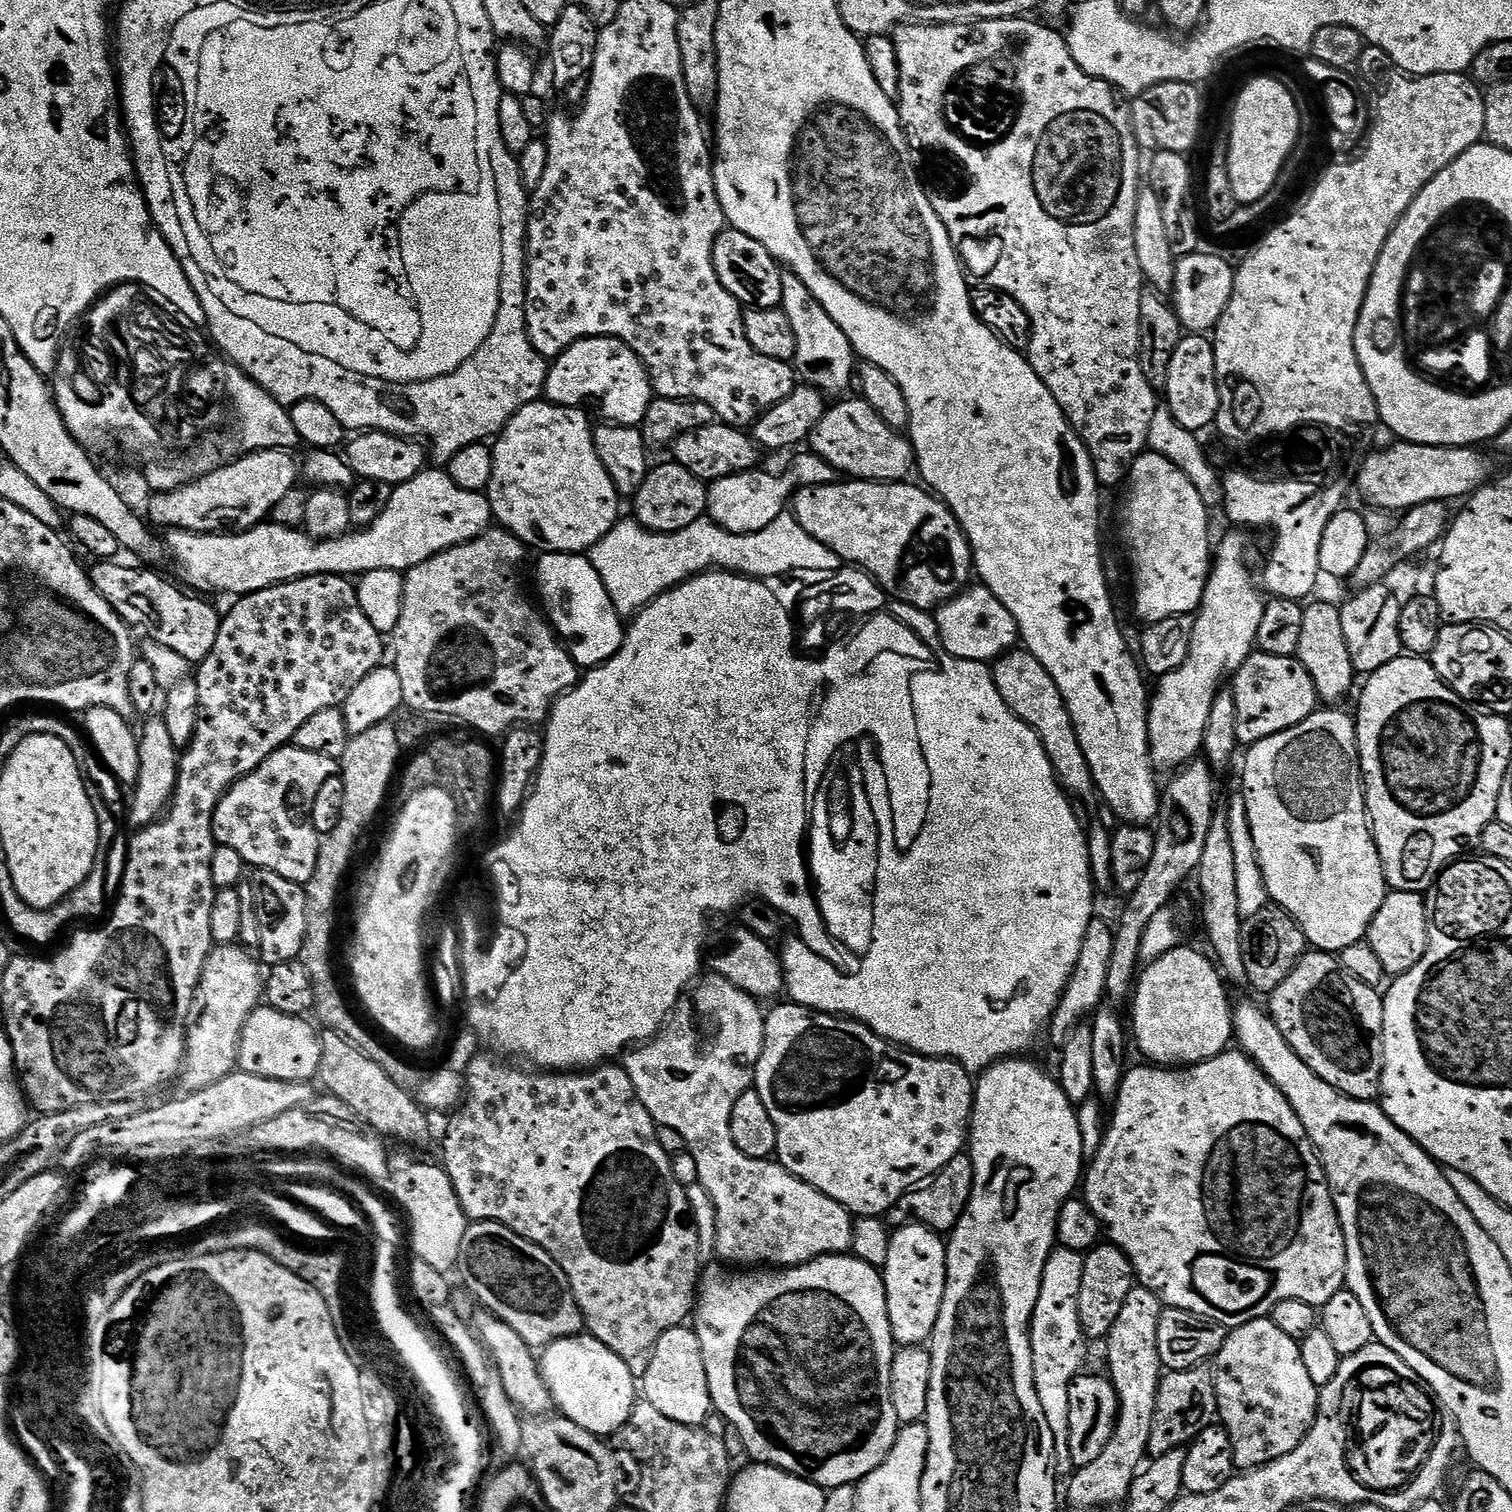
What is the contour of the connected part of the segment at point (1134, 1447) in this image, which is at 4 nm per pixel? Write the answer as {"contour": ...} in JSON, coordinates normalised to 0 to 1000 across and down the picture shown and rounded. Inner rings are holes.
{"contour":[[[750,851],[745,856],[745,861],[737,872],[731,884],[733,889],[733,907],[741,927],[738,944],[731,954],[729,962],[718,970],[710,973],[706,981],[706,992],[712,997],[733,997],[735,995],[743,995],[750,980],[753,972],[757,965],[761,946],[765,932],[765,920],[767,916],[769,903],[766,896],[766,872],[769,863],[759,852]]]}

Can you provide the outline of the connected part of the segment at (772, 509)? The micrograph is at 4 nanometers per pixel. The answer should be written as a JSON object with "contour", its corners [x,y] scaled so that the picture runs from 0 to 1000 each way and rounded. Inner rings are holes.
{"contour":[[[536,298],[528,299],[526,300],[527,302],[524,303],[524,308],[517,313],[516,317],[511,312],[498,311],[470,318],[468,320],[468,343],[478,348],[481,352],[496,353],[502,349],[509,348],[512,343],[519,341],[528,323],[554,319],[554,313],[552,308],[549,308],[549,306],[546,306]]]}

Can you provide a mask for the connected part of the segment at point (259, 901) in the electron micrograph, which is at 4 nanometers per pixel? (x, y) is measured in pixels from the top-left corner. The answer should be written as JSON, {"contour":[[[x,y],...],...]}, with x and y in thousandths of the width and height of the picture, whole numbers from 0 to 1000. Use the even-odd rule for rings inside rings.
{"contour":[[[175,574],[169,575],[166,579],[168,602],[171,607],[171,616],[173,621],[171,628],[171,634],[177,639],[196,634],[202,626],[201,621],[202,620],[202,594],[204,591],[202,585],[192,583],[187,581],[187,578],[181,578],[181,575]]]}

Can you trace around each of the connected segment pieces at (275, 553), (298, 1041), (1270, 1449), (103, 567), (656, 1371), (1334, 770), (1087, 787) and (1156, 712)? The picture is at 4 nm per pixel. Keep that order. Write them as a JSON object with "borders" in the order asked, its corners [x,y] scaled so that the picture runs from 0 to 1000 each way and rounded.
{"borders":[[[[281,311],[271,316],[271,319],[261,321],[258,332],[255,332],[255,337],[253,337],[253,340],[250,340],[245,347],[237,351],[231,351],[220,357],[208,358],[200,351],[175,345],[165,349],[163,352],[155,353],[130,353],[114,351],[110,353],[110,362],[112,368],[116,370],[122,385],[128,388],[126,390],[132,392],[140,390],[143,392],[151,392],[153,396],[158,396],[180,389],[182,386],[187,386],[188,384],[198,384],[200,381],[235,382],[245,377],[261,377],[267,380],[296,362],[316,356],[323,351],[326,344],[325,333],[320,325],[312,325],[300,321],[296,312]]],[[[177,665],[170,667],[161,677],[159,685],[158,708],[177,714],[206,715],[212,708],[212,685],[204,676],[202,673],[187,671]]],[[[841,872],[824,874],[813,880],[808,893],[803,898],[804,911],[804,933],[806,941],[815,954],[815,967],[818,972],[827,972],[843,967],[861,954],[870,940],[870,931],[873,929],[873,919],[866,911],[858,886],[848,882]]],[[[63,372],[60,376],[60,383],[65,393],[73,399],[74,403],[81,409],[85,416],[95,415],[95,421],[102,425],[107,425],[107,427],[112,427],[112,430],[116,430],[117,433],[120,433],[120,435],[124,437],[125,440],[132,440],[142,430],[142,425],[144,425],[144,417],[146,416],[146,405],[143,405],[143,402],[140,399],[137,399],[135,397],[132,397],[132,394],[124,394],[122,392],[118,392],[111,384],[108,384],[103,379],[103,377],[96,377],[95,375],[84,376],[79,372]]],[[[455,877],[444,878],[435,885],[430,903],[425,911],[425,923],[440,938],[451,940],[454,943],[463,943],[468,936],[472,936],[471,923],[467,911],[467,901],[464,898],[464,890],[462,882]]],[[[878,467],[875,470],[868,471],[863,476],[858,478],[858,480],[853,480],[840,488],[835,488],[835,491],[825,495],[825,501],[823,503],[821,531],[824,533],[827,552],[829,554],[829,562],[833,571],[839,596],[843,600],[849,601],[857,608],[857,612],[862,616],[863,622],[868,628],[885,631],[890,628],[890,626],[899,624],[904,620],[909,604],[911,604],[919,588],[914,575],[914,567],[911,565],[911,560],[907,554],[907,546],[905,544],[905,531],[902,529],[902,517],[899,512],[899,499],[897,493],[897,477],[894,470],[886,471],[887,469],[884,467]]],[[[671,429],[663,433],[657,438],[656,442],[658,453],[660,454],[660,458],[665,464],[666,468],[688,487],[690,495],[697,507],[702,521],[712,530],[724,530],[726,524],[722,510],[713,493],[709,476],[704,468],[704,463],[697,448],[694,448],[694,444],[684,435],[683,431],[677,429]]],[[[819,351],[815,352],[807,360],[804,360],[803,370],[800,373],[798,390],[795,398],[790,405],[787,433],[779,443],[767,448],[767,452],[761,458],[759,464],[759,496],[763,506],[780,509],[786,505],[796,495],[798,480],[800,478],[800,467],[803,467],[804,458],[808,457],[807,452],[813,449],[824,438],[831,429],[832,414],[835,412],[835,406],[837,399],[834,390],[828,384],[828,378],[823,371],[823,357]]]]}

